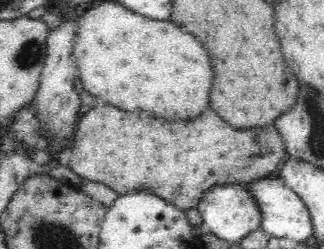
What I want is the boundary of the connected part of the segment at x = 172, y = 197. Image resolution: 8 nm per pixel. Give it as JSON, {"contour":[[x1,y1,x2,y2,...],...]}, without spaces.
{"contour":[[112,105,108,107,94,107,90,111,86,112,81,119,76,123,74,129,74,135,72,135,72,143,70,143,70,158,68,161,68,167,86,181,96,181,96,183,102,183,107,185,110,189,113,189,119,196,129,194,130,192,150,192,150,194,157,195,158,197,166,200,166,202,173,203,177,208,181,208,183,211,187,209,196,209,198,201,204,192,207,192,211,187,221,184,242,184,244,182,251,183,256,179,262,179,269,175,276,175,278,168,282,165,280,159,284,157,285,143,282,142,281,135,278,134,278,130,275,126,266,125,263,128,245,128,236,131,232,127,228,127,212,109,206,109,202,113,202,117,198,117,196,121,162,121,162,119,152,119,148,113,126,113,126,111,120,111]]}

